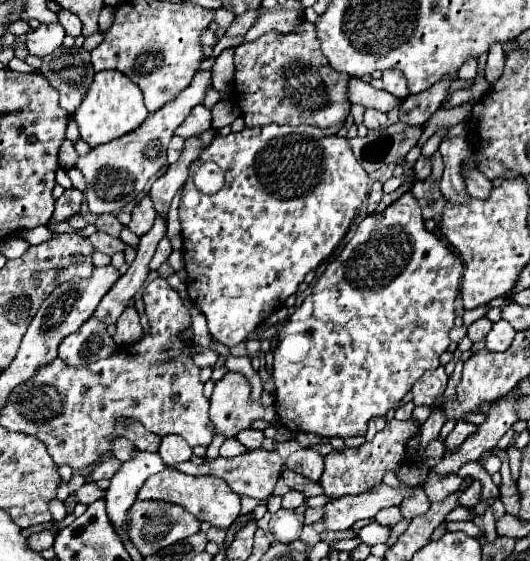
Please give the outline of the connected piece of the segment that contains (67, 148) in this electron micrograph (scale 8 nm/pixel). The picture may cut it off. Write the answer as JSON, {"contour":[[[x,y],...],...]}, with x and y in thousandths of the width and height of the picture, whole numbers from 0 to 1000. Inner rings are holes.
{"contour":[[[123,248],[111,267],[111,292],[121,301],[138,299],[143,292],[149,276],[143,271],[138,257],[128,248]]]}

